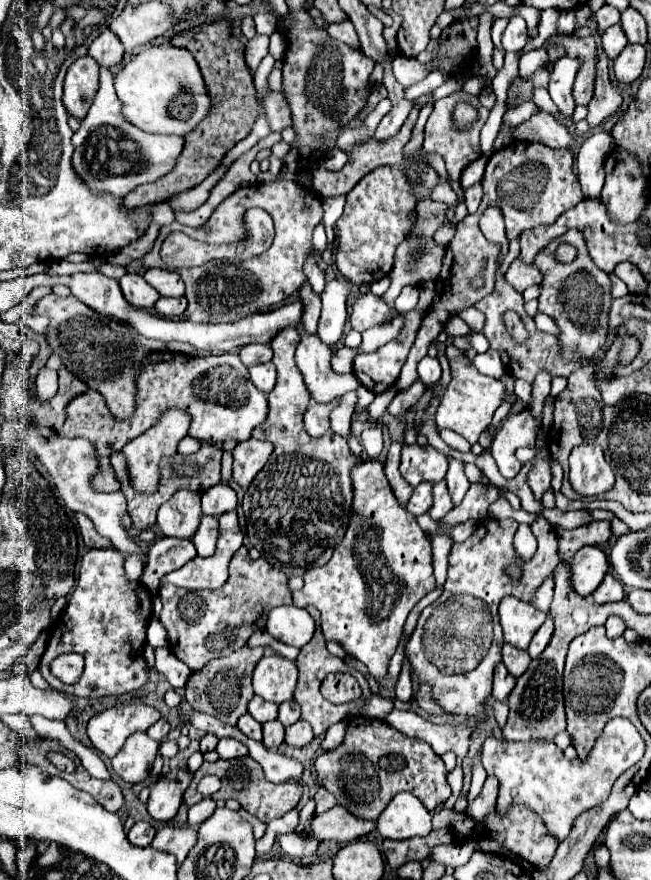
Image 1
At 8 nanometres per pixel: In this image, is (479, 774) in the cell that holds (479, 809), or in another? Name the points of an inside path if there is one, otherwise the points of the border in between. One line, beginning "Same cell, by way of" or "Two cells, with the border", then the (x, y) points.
Two cells, with the border (469, 804), (473, 803), (476, 796), (480, 794), (488, 776)

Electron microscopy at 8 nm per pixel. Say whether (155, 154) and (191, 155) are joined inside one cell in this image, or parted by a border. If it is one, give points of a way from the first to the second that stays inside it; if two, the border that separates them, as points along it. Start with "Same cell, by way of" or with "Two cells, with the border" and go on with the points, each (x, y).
Two cells, with the border (122, 198), (139, 185), (157, 181), (159, 177), (164, 177), (171, 169), (174, 169), (177, 157), (180, 156), (181, 151), (184, 149), (184, 136)

